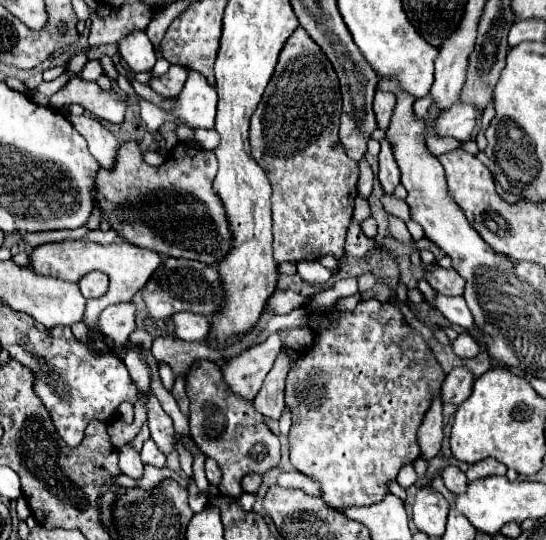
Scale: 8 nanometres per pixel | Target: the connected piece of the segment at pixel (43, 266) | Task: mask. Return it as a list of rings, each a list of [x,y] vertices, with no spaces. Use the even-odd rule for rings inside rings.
[[[79,239],[79,241],[57,241],[57,243],[45,243],[45,245],[33,247],[31,253],[29,253],[29,267],[37,275],[51,275],[51,277],[57,277],[57,279],[63,279],[63,281],[71,281],[71,283],[79,283],[79,279],[85,273],[91,273],[91,271],[103,271],[103,273],[109,275],[109,281],[111,281],[109,283],[109,291],[103,297],[99,297],[99,299],[89,299],[87,307],[85,307],[83,323],[87,325],[87,329],[91,333],[95,333],[93,325],[97,325],[97,317],[101,315],[101,311],[105,307],[109,307],[109,305],[131,301],[131,297],[139,289],[145,287],[147,279],[161,265],[161,261],[163,261],[161,255],[157,255],[155,251],[141,249],[137,245],[131,245],[125,239],[121,239],[117,243],[111,243],[111,245],[99,245],[99,243],[93,243],[93,241],[85,241],[85,239]]]

